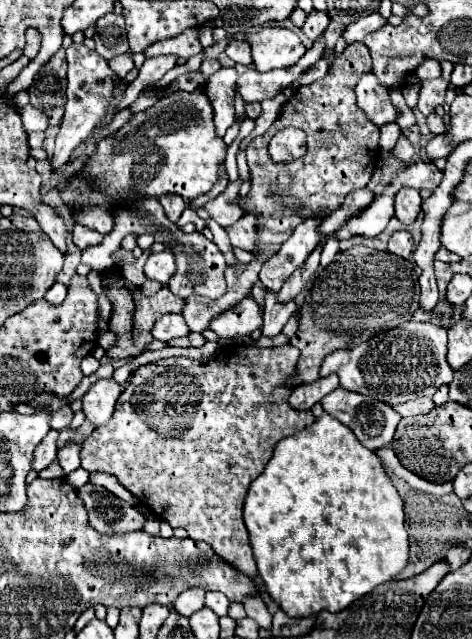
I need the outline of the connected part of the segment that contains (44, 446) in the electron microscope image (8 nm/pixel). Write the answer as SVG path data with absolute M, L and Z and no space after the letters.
M50 430L44 438L44 442L40 442L40 448L36 448L36 458L32 460L32 468L36 472L40 472L42 468L46 468L52 460L56 460L56 442L58 442L58 432Z

